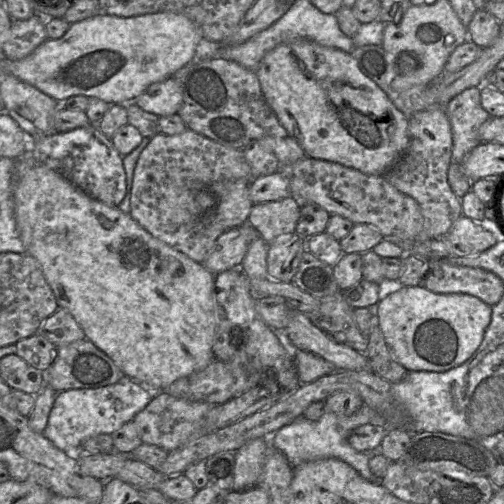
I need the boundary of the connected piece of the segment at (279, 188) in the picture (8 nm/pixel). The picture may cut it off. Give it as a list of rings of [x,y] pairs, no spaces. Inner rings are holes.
[[[281,172],[253,178],[250,198],[254,204],[281,200],[291,195],[288,178]]]

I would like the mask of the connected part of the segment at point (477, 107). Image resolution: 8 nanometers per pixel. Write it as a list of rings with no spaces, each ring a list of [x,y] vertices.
[[[481,86],[470,87],[445,106],[452,129],[452,162],[460,165],[481,143],[479,129],[491,116],[481,104]]]

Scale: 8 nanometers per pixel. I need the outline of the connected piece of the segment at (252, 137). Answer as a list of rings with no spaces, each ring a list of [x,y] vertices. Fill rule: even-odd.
[[[213,58],[205,61],[192,60],[171,78],[182,90],[182,106],[177,114],[187,129],[235,149],[243,149],[256,141],[268,142],[280,166],[307,156],[267,104],[255,71],[248,70],[234,61]]]

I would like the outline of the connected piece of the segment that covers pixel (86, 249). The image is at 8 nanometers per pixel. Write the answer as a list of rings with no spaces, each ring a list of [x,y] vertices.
[[[22,155],[17,160],[13,199],[15,204],[15,219],[18,234],[25,247],[25,252],[34,257],[49,284],[59,308],[67,310],[82,328],[86,339],[103,351],[125,376],[139,382],[152,397],[162,391],[174,381],[190,376],[206,368],[213,360],[212,345],[218,322],[218,309],[215,297],[215,275],[202,263],[189,258],[184,253],[170,247],[155,238],[141,227],[129,214],[123,213],[117,207],[99,202],[66,180],[58,172],[38,163],[31,155]]]

